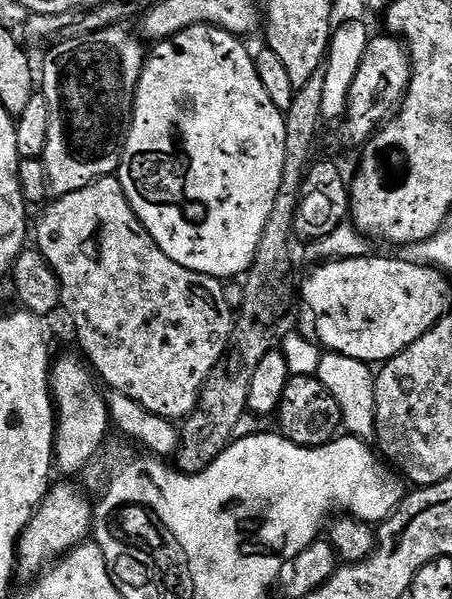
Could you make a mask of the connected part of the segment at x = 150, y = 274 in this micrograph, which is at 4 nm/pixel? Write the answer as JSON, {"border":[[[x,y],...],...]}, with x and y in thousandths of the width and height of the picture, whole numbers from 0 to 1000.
{"border":[[[257,294],[221,295],[217,302],[204,302],[192,312],[184,312],[175,319],[157,319],[148,326],[111,334],[97,349],[100,357],[93,359],[91,371],[82,376],[77,414],[104,432],[104,439],[131,466],[135,474],[133,514],[139,523],[144,516],[146,526],[153,528],[153,536],[162,541],[164,553],[170,554],[170,569],[179,574],[181,586],[188,588],[192,596],[188,599],[201,611],[204,621],[226,638],[232,634],[243,643],[239,648],[248,654],[281,659],[281,666],[299,666],[299,673],[308,673],[308,679],[316,679],[354,696],[365,696],[378,705],[407,705],[412,696],[436,688],[445,653],[471,624],[473,613],[489,608],[515,566],[520,516],[518,511],[515,516],[507,511],[507,503],[498,497],[498,482],[489,477],[496,474],[482,464],[423,452],[414,446],[387,439],[387,432],[372,429],[347,411],[336,392],[321,384],[319,372],[310,369],[301,352],[290,346],[290,339],[281,332],[272,312],[259,304]]]}

